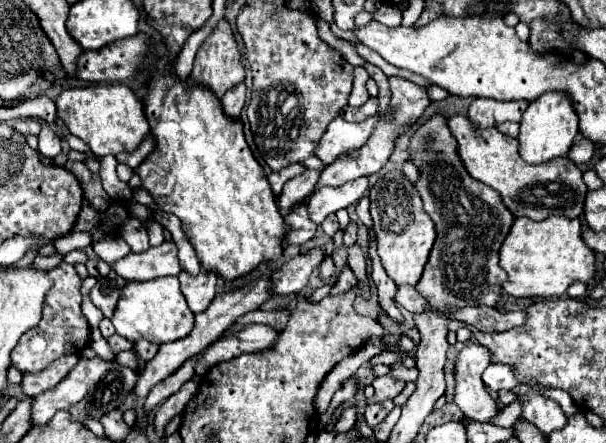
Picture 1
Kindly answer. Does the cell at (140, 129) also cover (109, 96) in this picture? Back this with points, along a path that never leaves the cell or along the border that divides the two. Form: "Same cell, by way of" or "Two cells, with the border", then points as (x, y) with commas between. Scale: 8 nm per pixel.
Same cell, by way of (127, 122), (120, 109)

